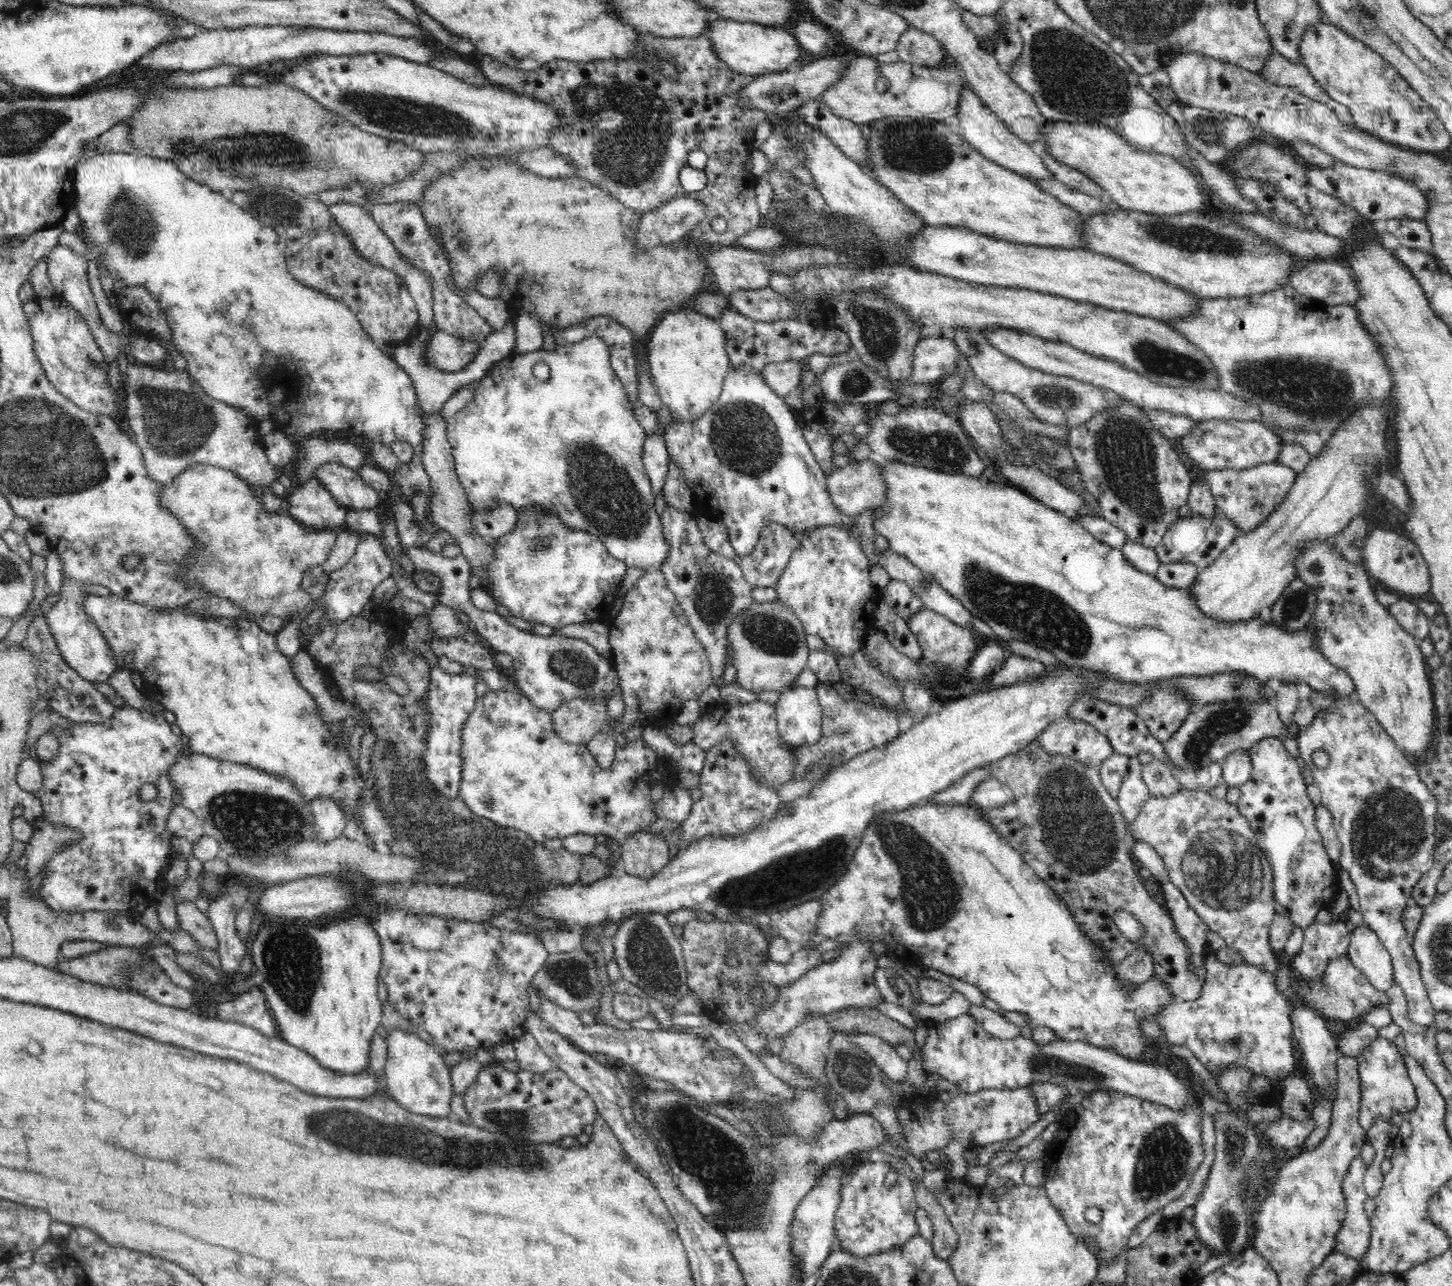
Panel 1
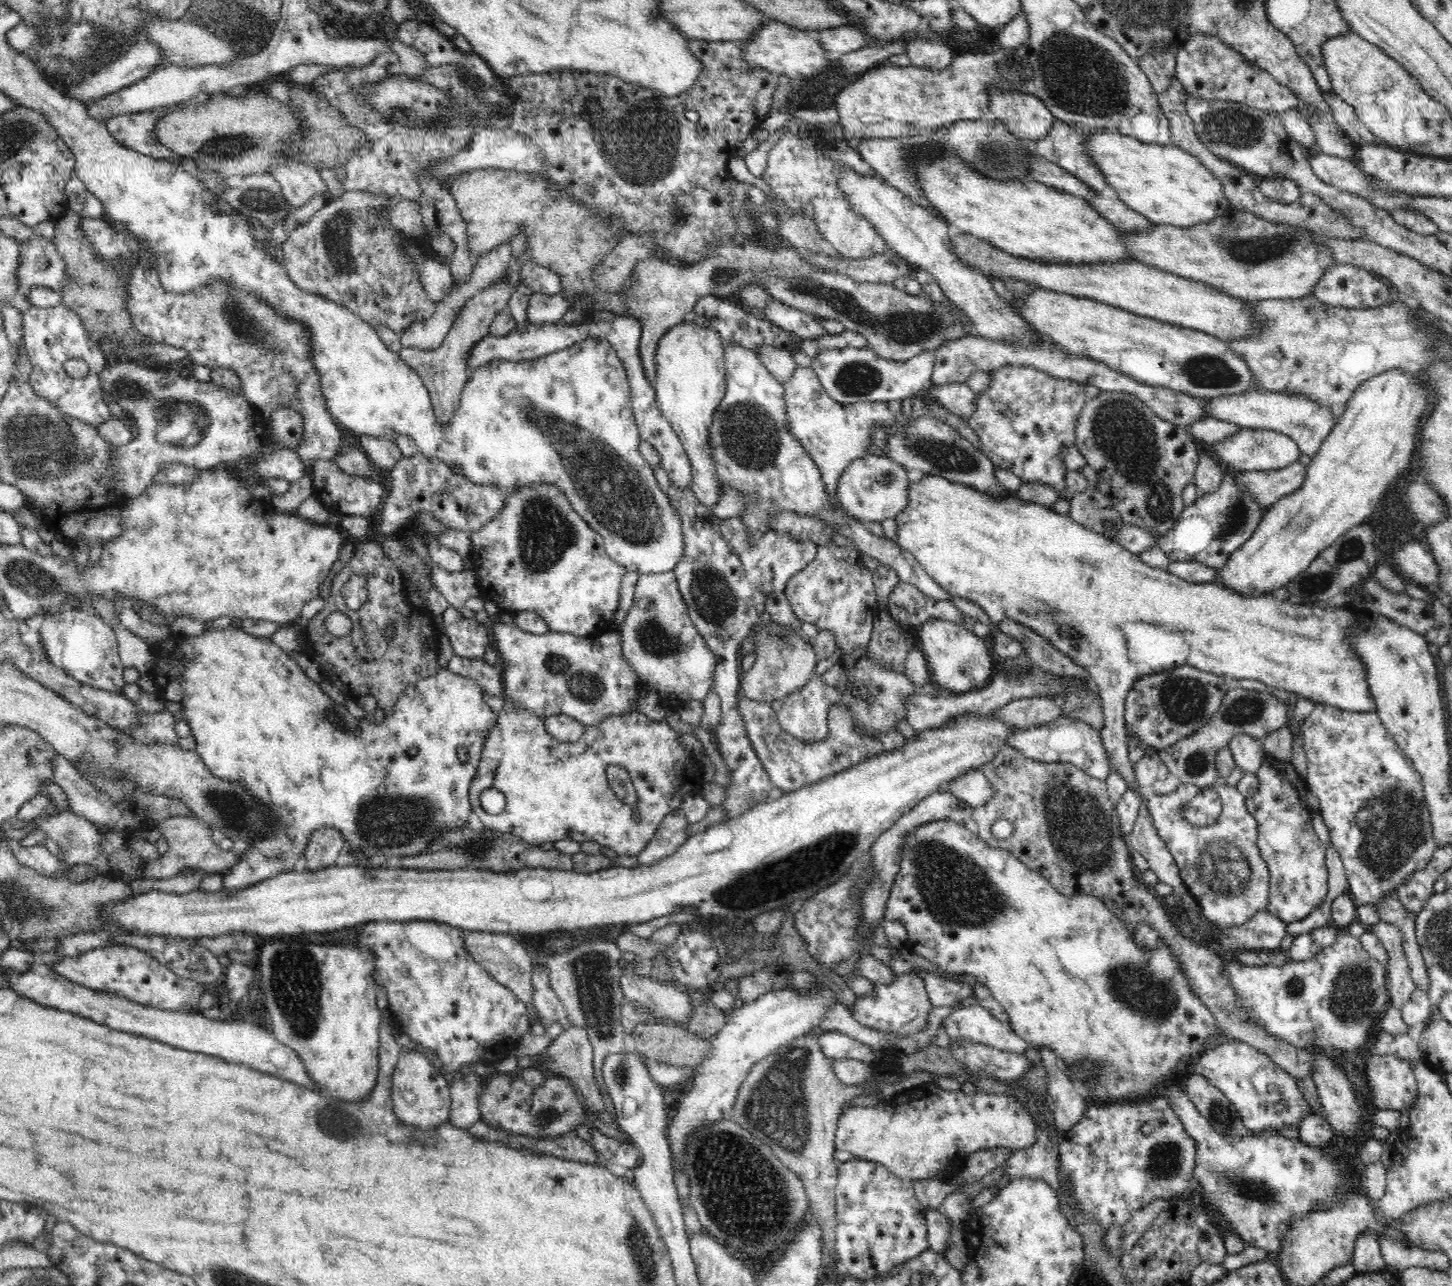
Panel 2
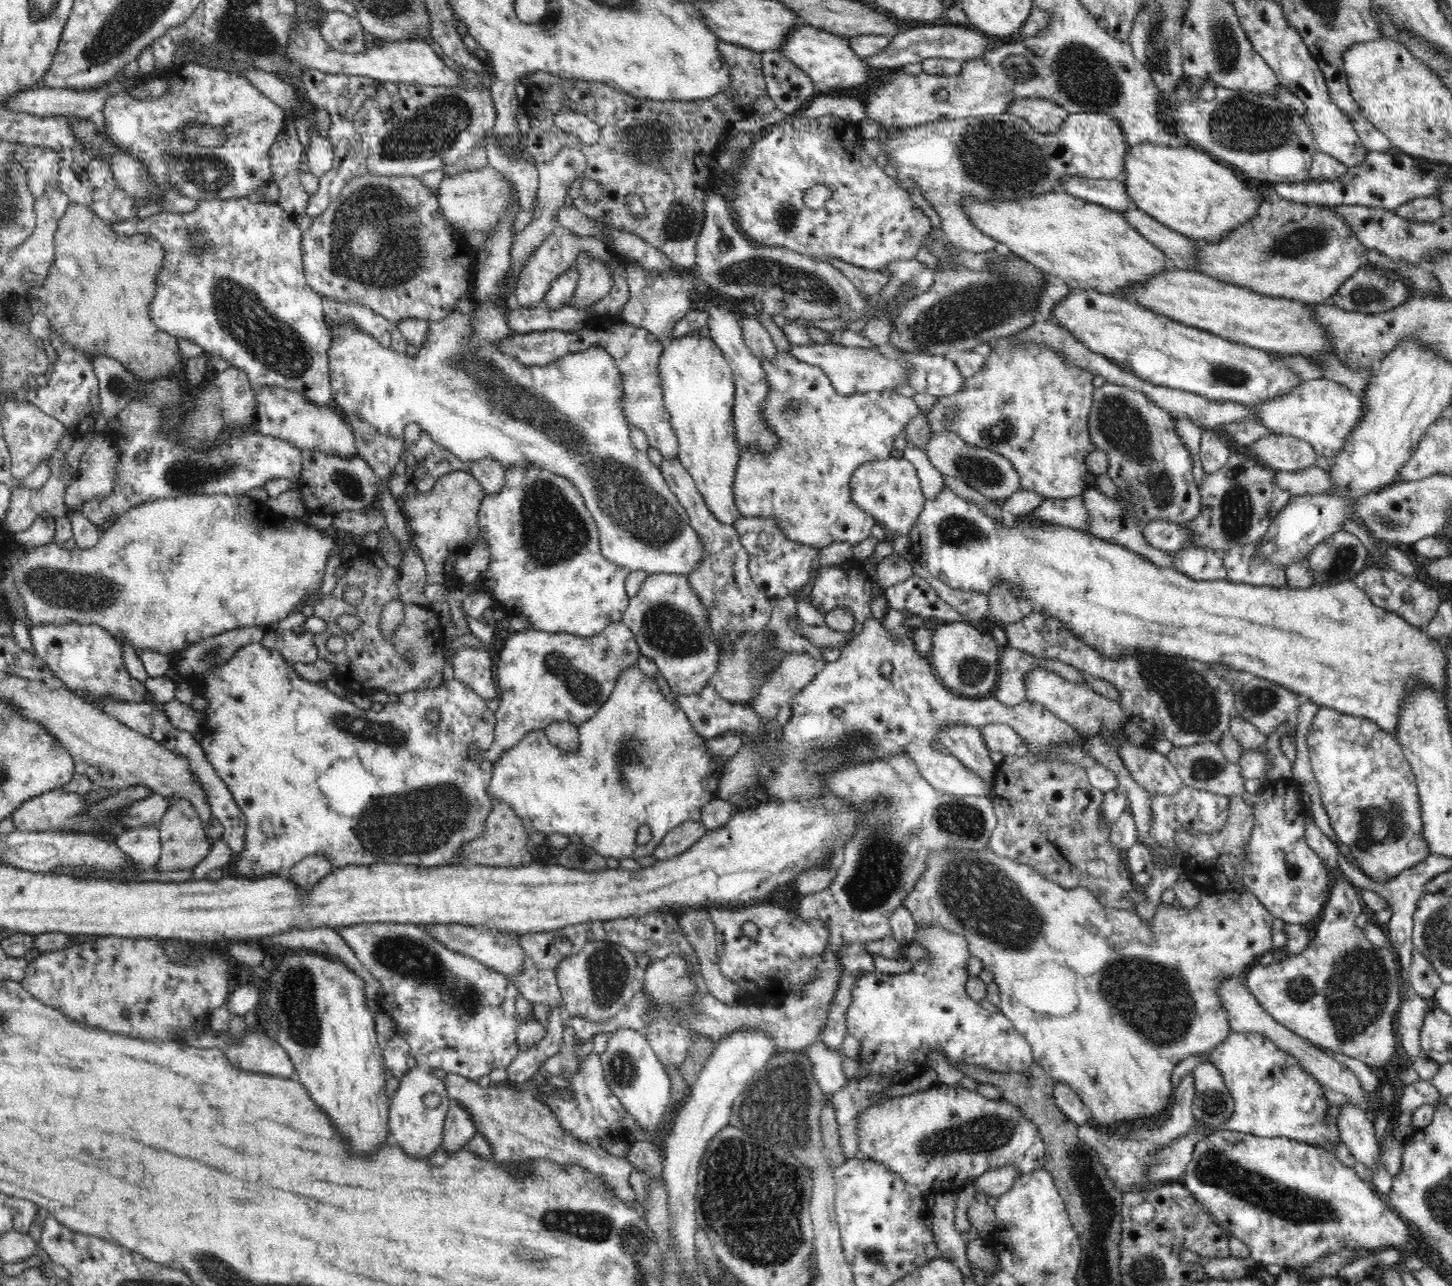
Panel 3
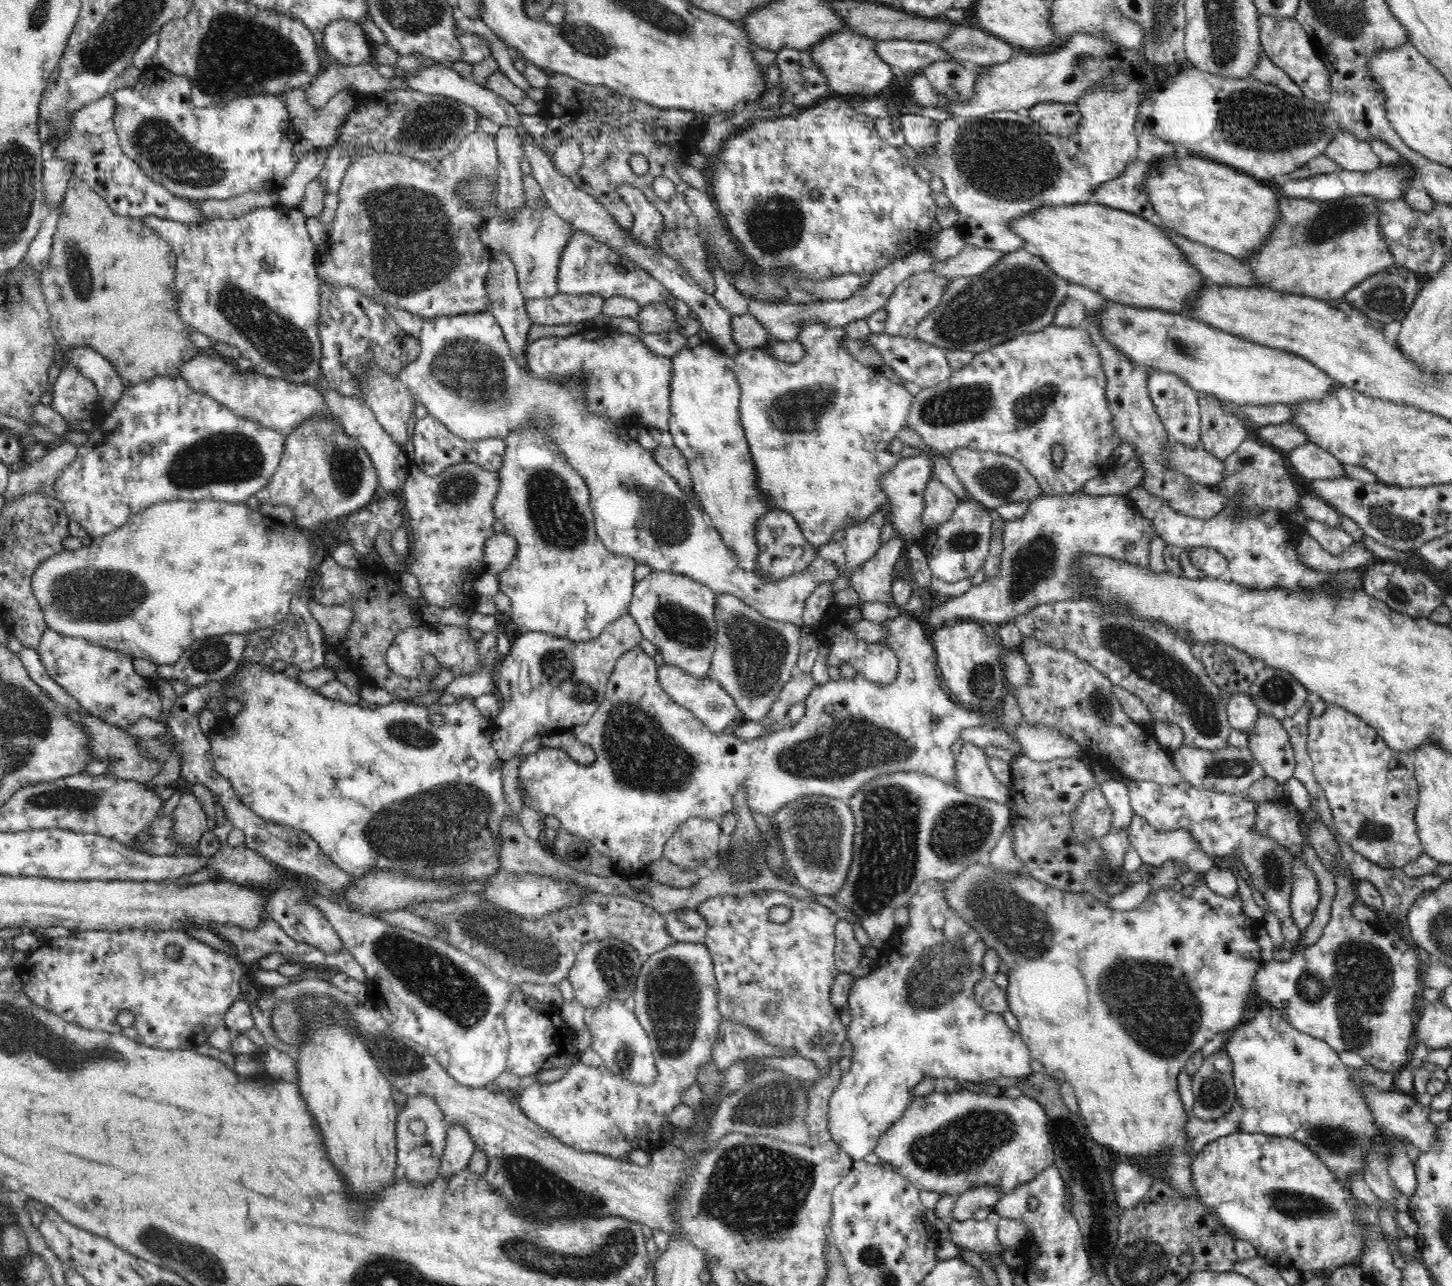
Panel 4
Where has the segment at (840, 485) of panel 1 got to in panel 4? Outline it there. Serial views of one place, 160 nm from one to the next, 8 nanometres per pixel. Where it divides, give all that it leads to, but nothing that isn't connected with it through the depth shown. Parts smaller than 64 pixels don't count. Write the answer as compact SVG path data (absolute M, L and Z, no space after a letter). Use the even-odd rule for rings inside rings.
M924 453L912 458L900 458L892 470L881 476L879 484L888 500L883 509L894 528L894 534L902 540L917 541L921 538L922 512L925 510L925 500L922 496L928 480L932 477L932 459Z

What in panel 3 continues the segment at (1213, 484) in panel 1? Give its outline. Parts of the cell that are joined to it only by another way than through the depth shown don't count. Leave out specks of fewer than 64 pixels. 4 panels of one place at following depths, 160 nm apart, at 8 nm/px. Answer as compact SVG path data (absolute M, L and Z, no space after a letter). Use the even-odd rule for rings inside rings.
M1316 466L1295 472L1276 471L1274 483L1293 496L1311 495L1312 493L1330 493L1333 491L1332 479L1328 472Z

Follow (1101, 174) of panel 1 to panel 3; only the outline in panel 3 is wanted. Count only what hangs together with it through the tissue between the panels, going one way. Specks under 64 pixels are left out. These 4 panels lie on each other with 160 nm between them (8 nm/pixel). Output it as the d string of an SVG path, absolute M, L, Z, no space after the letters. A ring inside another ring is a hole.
M1140 143L1127 148L1124 155L1125 187L1135 207L1149 214L1164 226L1196 241L1217 241L1233 228L1248 222L1260 206L1246 181L1231 169L1220 165L1204 151L1191 147L1170 147L1154 143Z

